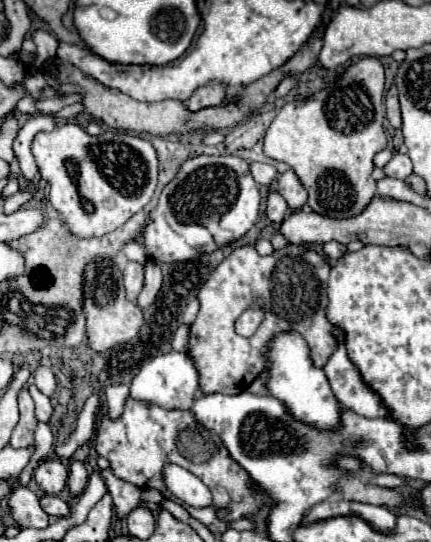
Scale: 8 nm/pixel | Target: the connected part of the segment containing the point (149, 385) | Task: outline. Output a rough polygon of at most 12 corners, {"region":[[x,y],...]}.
{"region":[[188,353],[150,359],[130,395],[190,409],[198,369]]}

